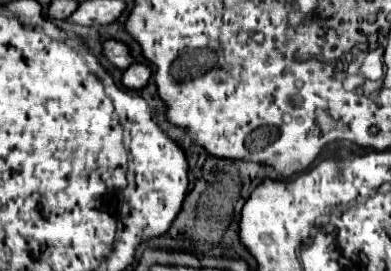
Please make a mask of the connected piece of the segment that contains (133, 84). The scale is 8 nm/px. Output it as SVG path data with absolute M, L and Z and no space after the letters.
M135 62L135 64L131 64L131 66L123 72L121 84L123 84L125 88L129 88L129 90L141 90L141 88L149 82L149 78L151 78L149 66Z

